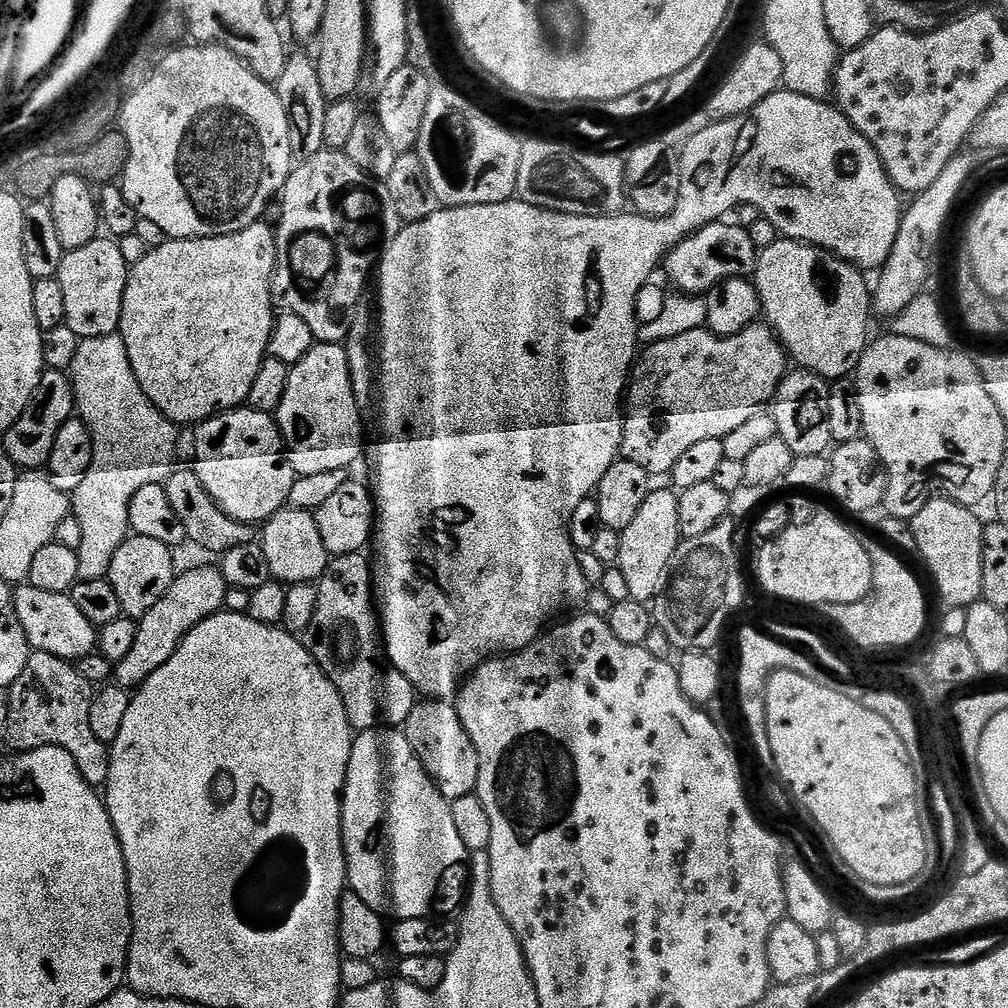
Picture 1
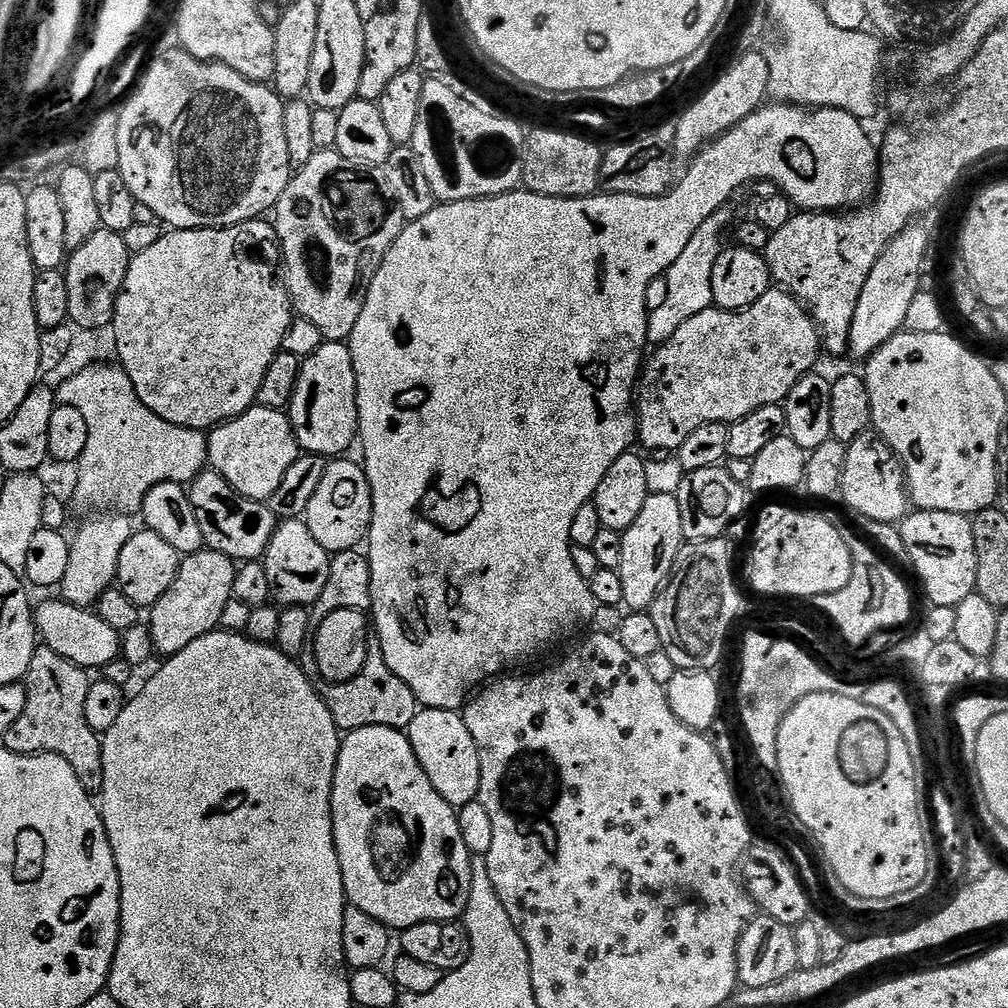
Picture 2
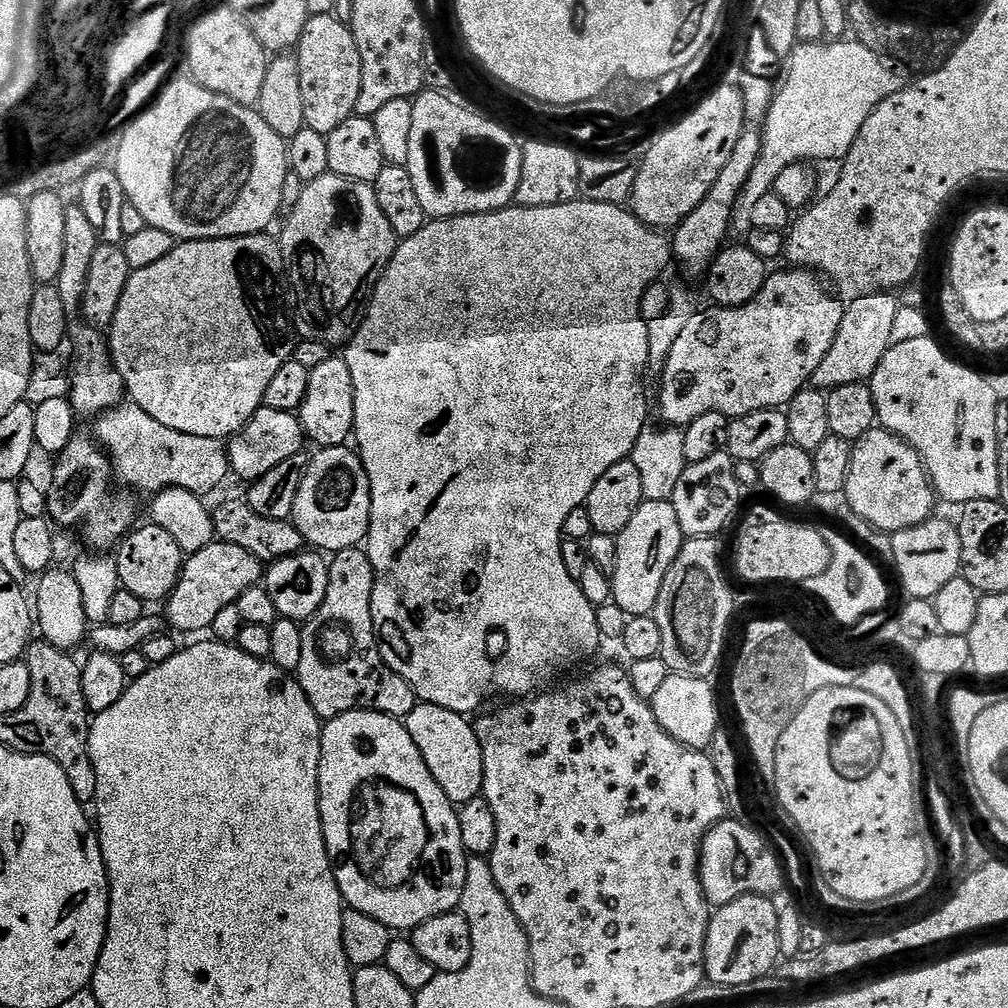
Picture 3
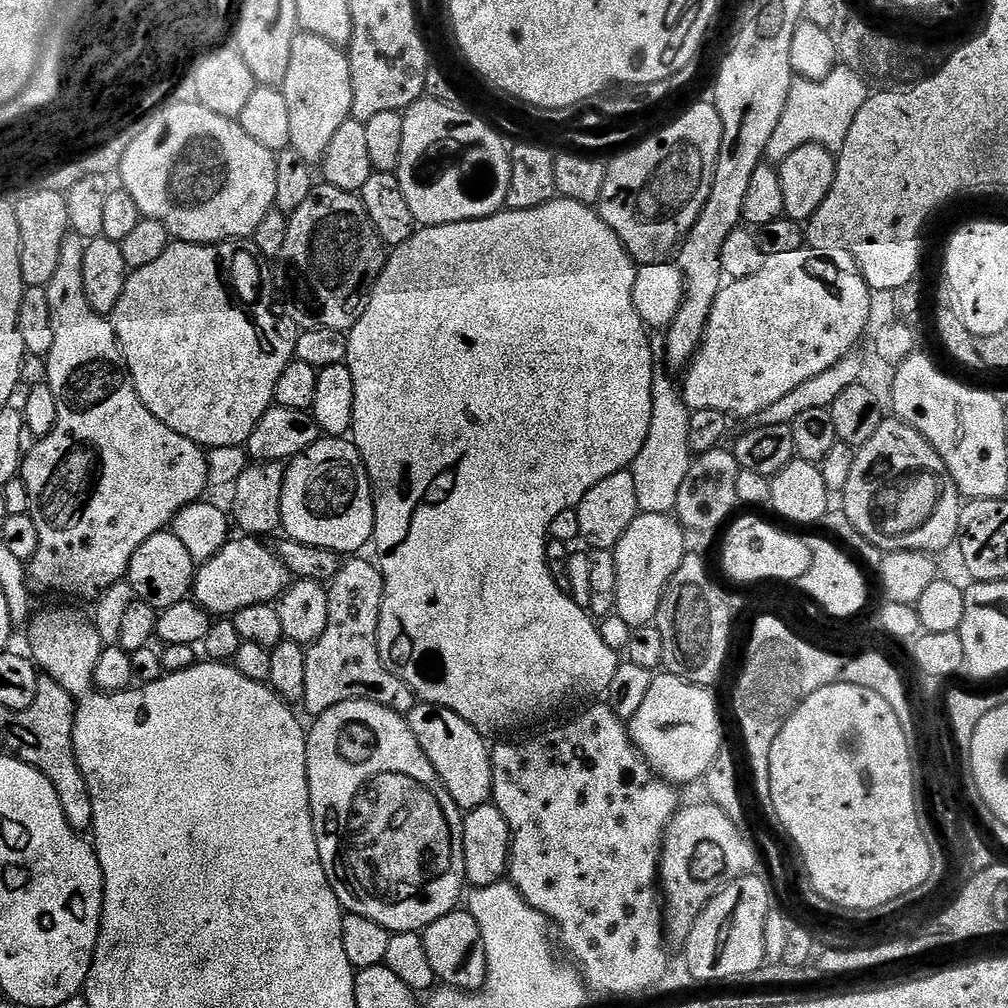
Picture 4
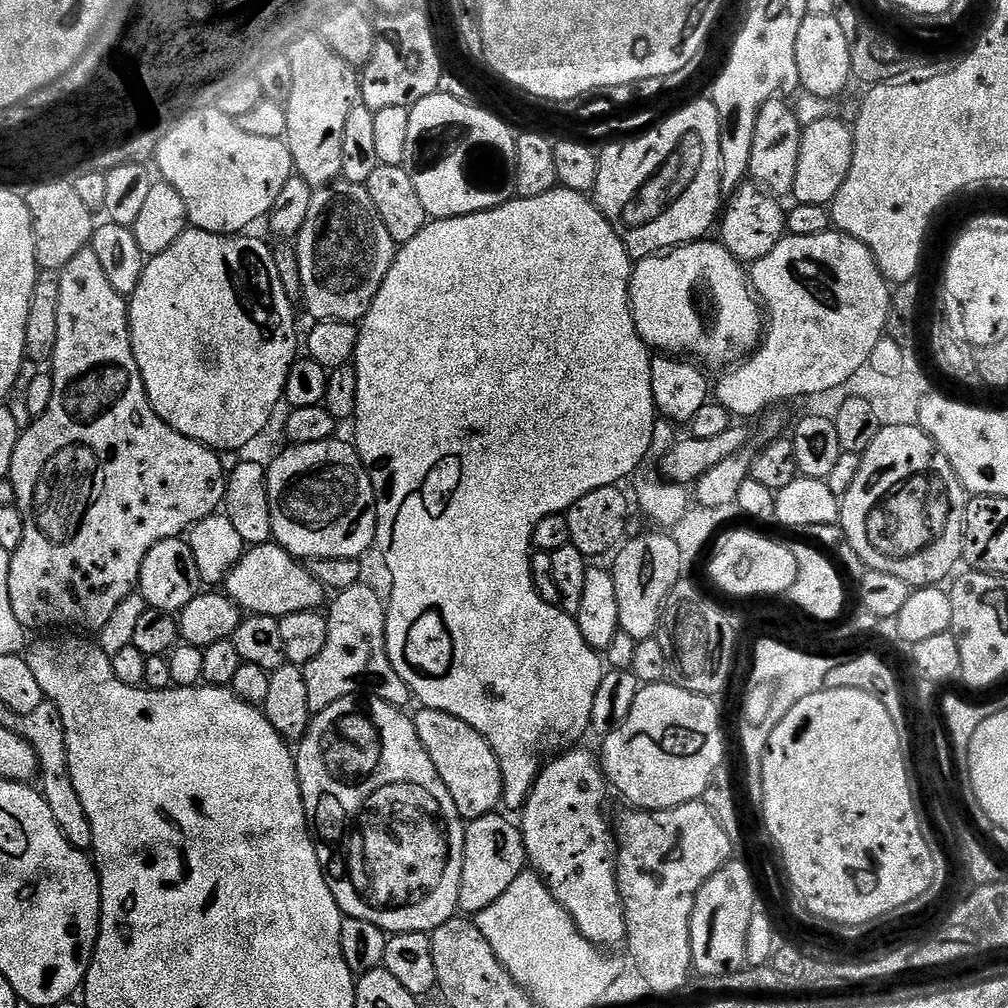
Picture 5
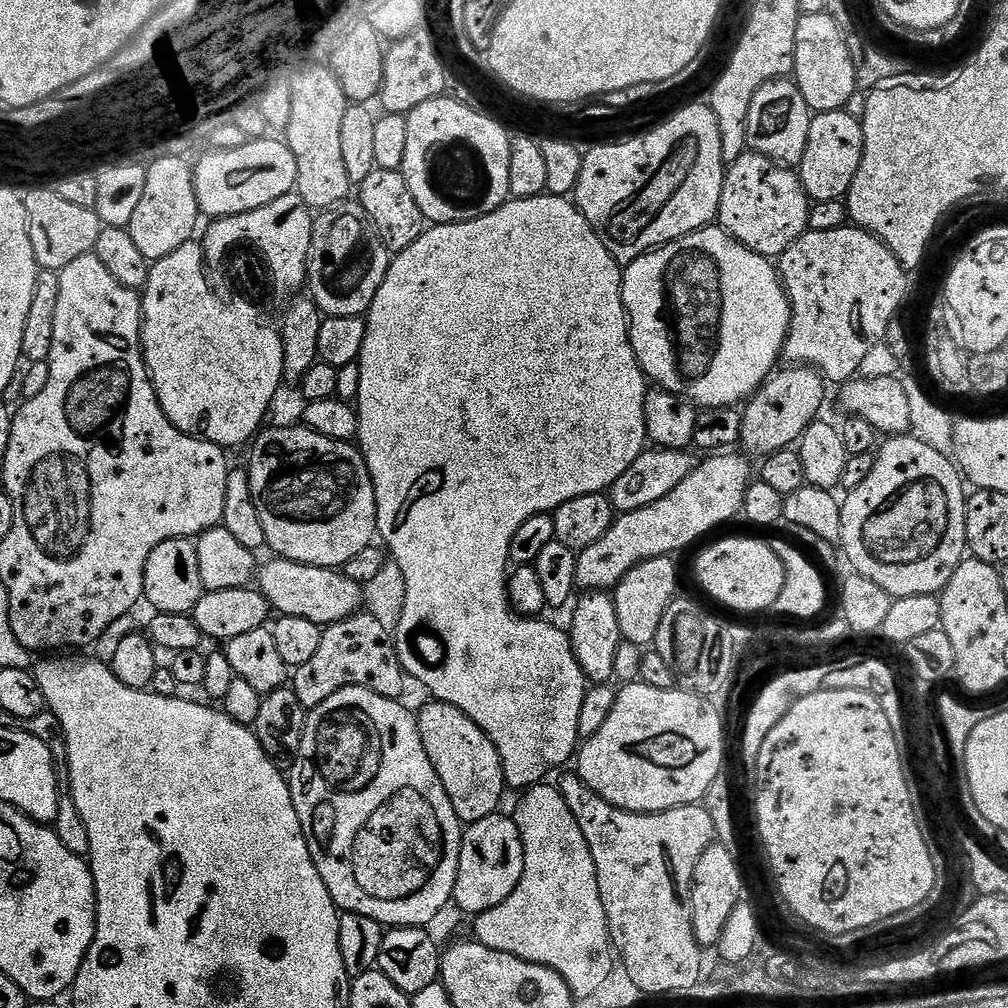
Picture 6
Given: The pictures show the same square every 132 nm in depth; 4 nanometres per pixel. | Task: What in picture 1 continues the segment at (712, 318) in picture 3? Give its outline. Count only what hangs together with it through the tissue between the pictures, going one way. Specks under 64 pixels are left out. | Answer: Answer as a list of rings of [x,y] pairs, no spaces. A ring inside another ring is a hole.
[[[764,322],[746,326],[733,336],[720,336],[704,326],[694,328],[648,344],[645,349],[632,365],[632,375],[626,389],[623,451],[652,474],[671,473],[674,462],[678,462],[678,458],[682,458],[684,451],[694,446],[694,442],[710,436],[723,438],[727,432],[734,430],[738,422],[775,397],[790,371],[790,357],[780,337]]]

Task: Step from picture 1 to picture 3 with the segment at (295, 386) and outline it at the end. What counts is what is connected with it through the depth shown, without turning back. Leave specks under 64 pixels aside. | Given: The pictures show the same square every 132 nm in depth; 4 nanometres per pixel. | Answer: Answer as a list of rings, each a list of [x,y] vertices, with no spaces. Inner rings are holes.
[[[329,355],[326,362],[311,368],[310,386],[306,390],[306,398],[302,402],[298,415],[305,437],[311,443],[313,440],[317,449],[343,448],[349,443],[354,432],[354,378],[350,378],[350,366],[344,361],[343,355]]]

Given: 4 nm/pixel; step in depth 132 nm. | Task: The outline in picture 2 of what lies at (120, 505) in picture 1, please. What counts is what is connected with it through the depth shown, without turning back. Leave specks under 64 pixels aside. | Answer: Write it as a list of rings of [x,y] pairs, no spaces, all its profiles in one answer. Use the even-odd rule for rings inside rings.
[[[100,514],[88,520],[71,537],[68,549],[70,562],[66,562],[66,574],[58,585],[59,595],[67,602],[79,608],[91,609],[102,598],[107,588],[116,584],[118,558],[122,558],[122,546],[130,542],[134,531],[131,515]]]

